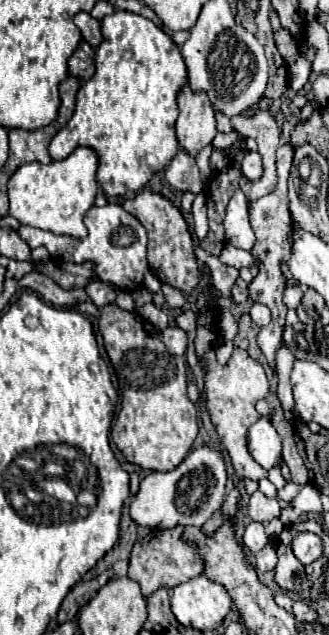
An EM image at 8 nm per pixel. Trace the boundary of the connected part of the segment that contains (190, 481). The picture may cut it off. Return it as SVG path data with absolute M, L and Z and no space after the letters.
M199 446L195 450L191 450L187 454L187 458L171 472L151 472L149 476L145 476L141 480L141 488L137 492L137 496L131 502L129 514L133 518L133 522L141 524L141 526L149 526L149 528L173 528L177 524L183 526L201 526L203 522L207 522L211 518L211 514L215 510L221 508L223 500L225 500L225 482L227 482L227 470L225 470L225 462L221 452L209 448L209 446Z

